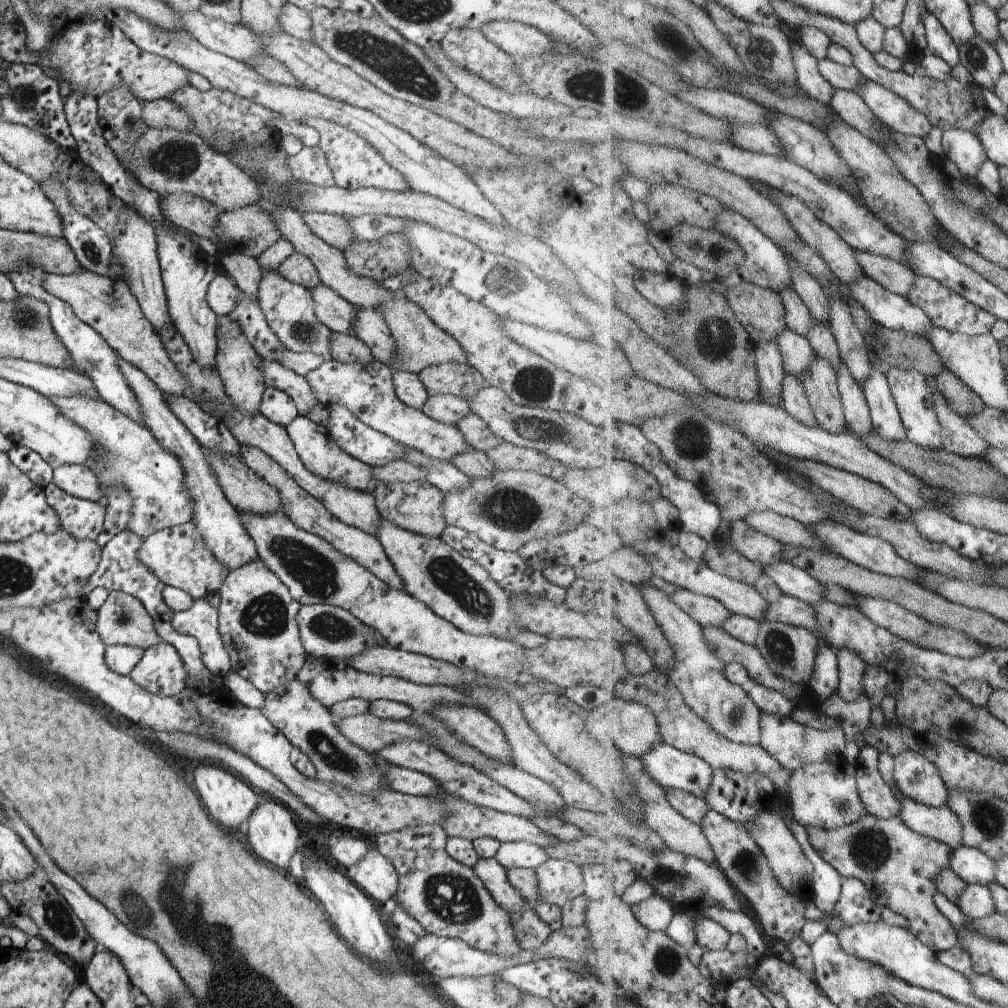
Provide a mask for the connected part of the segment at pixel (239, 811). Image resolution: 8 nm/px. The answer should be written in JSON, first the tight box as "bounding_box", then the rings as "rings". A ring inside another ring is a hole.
{"bounding_box":[194,762,261,832],"rings":[[[200,762],[200,766],[194,770],[194,784],[198,788],[200,800],[204,804],[204,808],[208,810],[208,814],[222,826],[226,828],[240,828],[245,832],[245,825],[248,823],[248,818],[254,814],[254,810],[258,808],[261,800],[252,787],[239,780],[232,772],[226,770],[215,763]]]}

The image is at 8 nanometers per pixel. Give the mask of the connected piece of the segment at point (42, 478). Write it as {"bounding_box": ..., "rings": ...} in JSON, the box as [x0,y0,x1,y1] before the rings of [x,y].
{"bounding_box":[7,444,53,488],"rings":[[[13,444],[7,455],[12,464],[22,470],[34,484],[44,488],[53,482],[53,468],[33,450]]]}

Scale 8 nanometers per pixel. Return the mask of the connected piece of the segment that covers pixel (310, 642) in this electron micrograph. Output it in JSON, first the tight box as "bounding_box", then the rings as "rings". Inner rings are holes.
{"bounding_box":[296,604,378,662],"rings":[[[329,604],[304,605],[298,611],[296,622],[300,629],[302,646],[307,654],[312,654],[318,659],[331,659],[343,662],[360,656],[368,648],[378,646],[378,640],[374,638],[374,628],[360,622],[348,610]]]}

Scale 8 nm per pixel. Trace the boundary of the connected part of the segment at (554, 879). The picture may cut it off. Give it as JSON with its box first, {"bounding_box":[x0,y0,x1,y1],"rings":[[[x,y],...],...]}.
{"bounding_box":[535,857,586,908],"rings":[[[550,857],[537,866],[535,872],[544,903],[562,908],[577,897],[584,897],[586,886],[581,864]]]}

